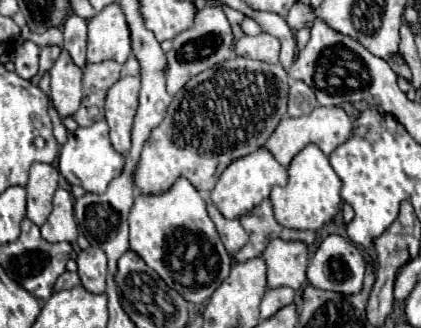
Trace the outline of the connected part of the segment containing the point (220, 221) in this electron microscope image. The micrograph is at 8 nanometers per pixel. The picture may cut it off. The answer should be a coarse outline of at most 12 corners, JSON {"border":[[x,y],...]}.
{"border":[[211,202],[211,220],[217,226],[227,254],[245,246],[247,232],[239,220],[227,220]]}

